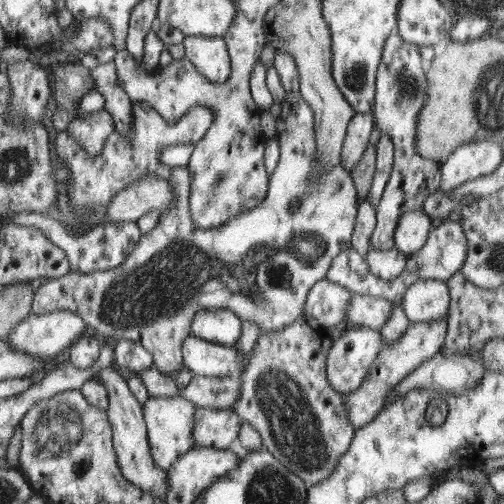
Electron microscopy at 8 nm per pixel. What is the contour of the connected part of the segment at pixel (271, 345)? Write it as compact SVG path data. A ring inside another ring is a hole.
M305 315L300 316L293 324L288 324L287 327L282 328L278 332L260 333L255 348L249 353L248 366L244 367L244 371L242 371L240 376L243 390L240 391L240 400L236 403L236 407L234 407L234 412L241 416L244 421L248 422L254 430L258 431L262 438L263 448L271 452L272 456L275 456L282 464L287 465L288 470L296 473L296 476L305 481L308 487L316 486L332 475L332 471L336 470L336 467L339 466L340 458L343 458L344 454L347 454L348 450L350 450L355 434L354 425L352 425L352 421L348 417L346 396L344 396L344 393L332 388L327 377L327 355L333 346L333 341L326 336L323 330L322 326L312 317Z

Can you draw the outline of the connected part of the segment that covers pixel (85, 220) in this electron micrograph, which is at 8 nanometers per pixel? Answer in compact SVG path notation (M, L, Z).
M134 102L132 108L132 134L122 136L118 130L114 130L104 144L104 150L100 156L92 158L88 152L82 152L80 144L70 132L62 131L52 141L57 156L63 158L68 168L69 179L66 183L66 194L70 199L70 205L74 213L78 215L78 221L74 227L76 235L87 234L93 228L102 224L98 218L100 212L111 205L111 201L134 180L140 180L142 176L163 177L167 179L172 174L172 167L164 165L160 161L164 147L172 145L195 145L203 139L215 122L214 111L206 105L196 105L188 109L186 113L174 123L168 123L155 108L146 103Z

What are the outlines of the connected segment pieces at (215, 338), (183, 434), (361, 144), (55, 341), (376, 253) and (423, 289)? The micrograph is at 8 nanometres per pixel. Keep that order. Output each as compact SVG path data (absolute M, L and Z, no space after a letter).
M227 308L208 309L194 316L191 334L207 342L234 347L243 337L244 319Z
M184 397L149 398L142 405L147 421L152 459L165 471L174 466L184 454L196 448L196 405Z
M372 112L357 113L355 118L352 118L342 150L342 164L348 171L360 162L364 150L370 145L368 140L374 130L374 123Z
M54 310L40 315L29 314L26 319L16 325L6 342L11 345L11 348L21 352L28 352L44 359L54 359L56 355L89 332L87 321L78 313L68 310Z
M369 246L366 260L363 260L365 268L384 281L394 281L403 275L407 267L407 254L399 249L390 248L387 252Z
M417 280L399 302L410 322L434 321L447 318L450 294L440 280Z

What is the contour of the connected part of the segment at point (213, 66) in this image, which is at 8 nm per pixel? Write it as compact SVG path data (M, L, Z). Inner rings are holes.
M187 36L183 44L185 57L192 60L192 64L195 64L208 80L212 80L212 84L226 82L231 72L231 64L223 37Z

